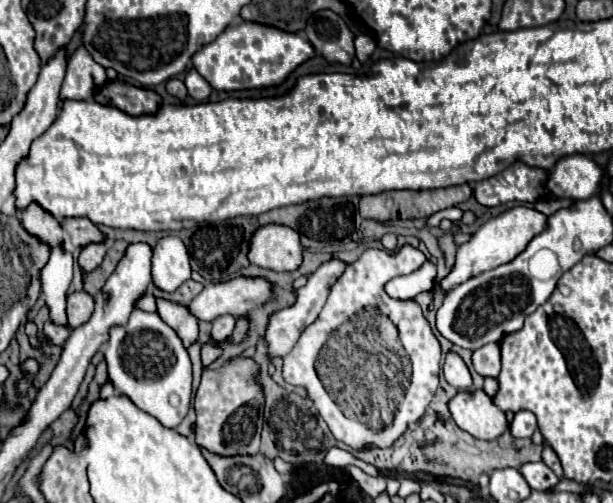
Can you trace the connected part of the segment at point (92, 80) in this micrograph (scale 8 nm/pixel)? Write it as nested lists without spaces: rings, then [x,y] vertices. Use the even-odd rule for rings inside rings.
[[[80,46],[68,60],[66,78],[62,84],[60,100],[90,100],[94,88],[106,82],[106,70],[100,66],[84,46]]]

